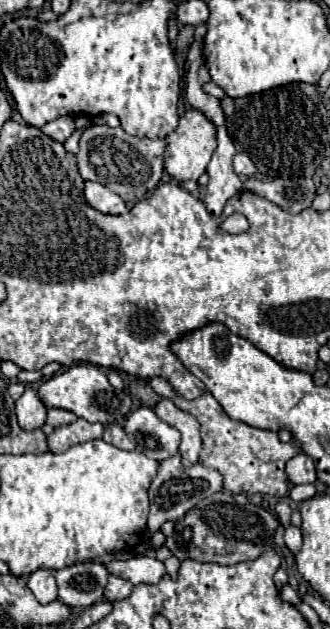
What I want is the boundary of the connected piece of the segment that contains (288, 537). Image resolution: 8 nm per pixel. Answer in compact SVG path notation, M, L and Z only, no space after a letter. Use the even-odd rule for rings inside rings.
M289 526L287 530L285 530L285 544L287 544L287 548L295 554L299 548L301 548L301 530L299 528L295 528L295 526Z

